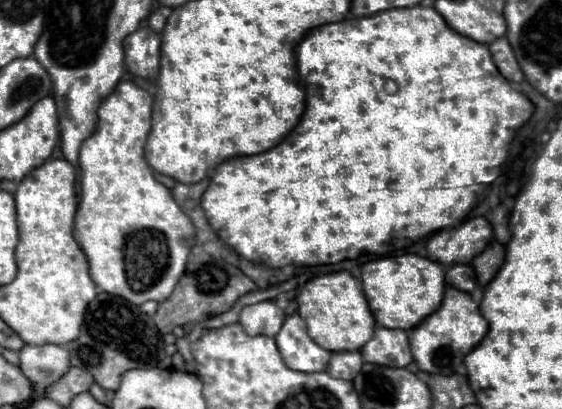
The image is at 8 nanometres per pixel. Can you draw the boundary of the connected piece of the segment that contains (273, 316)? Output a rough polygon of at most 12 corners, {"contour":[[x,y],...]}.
{"contour":[[273,301],[243,307],[247,335],[275,337],[285,313]]}

